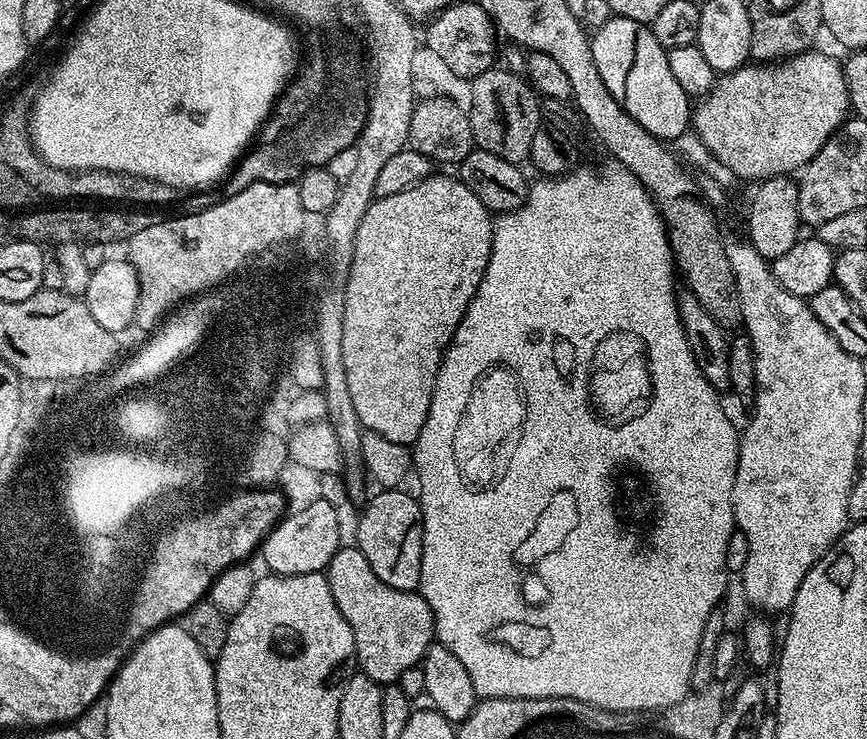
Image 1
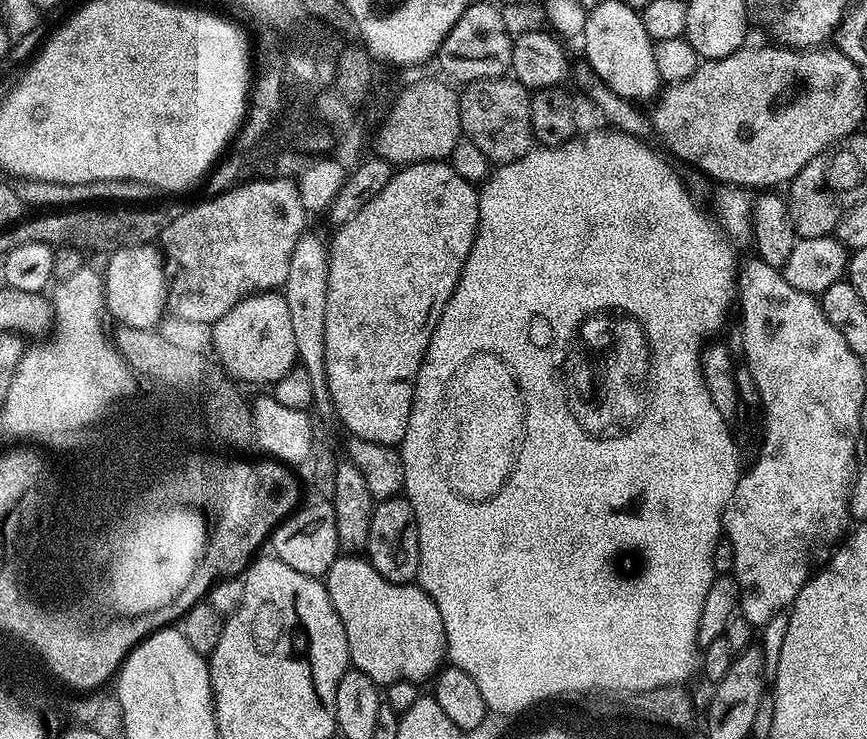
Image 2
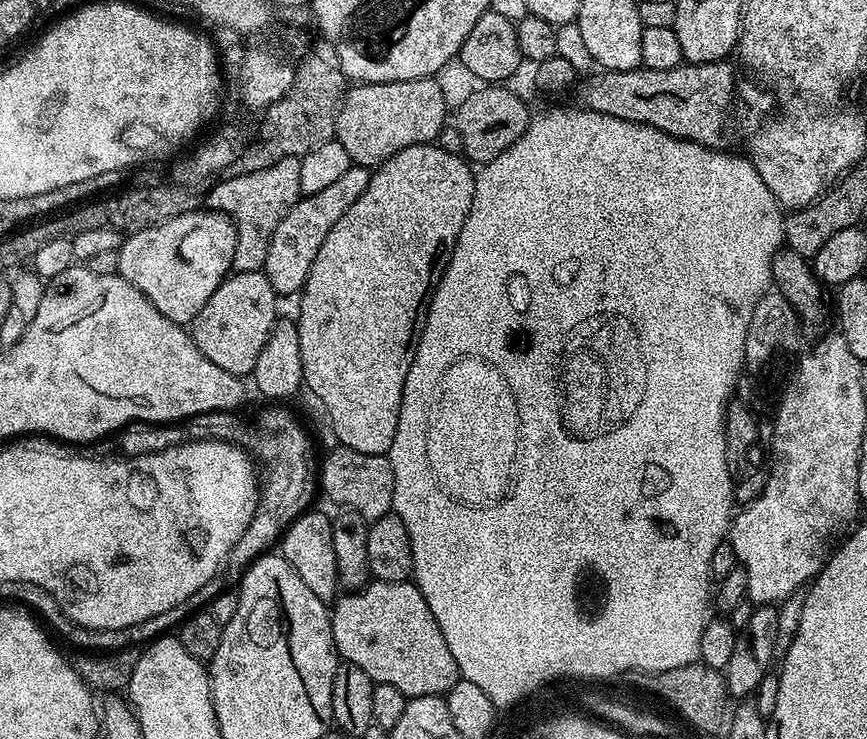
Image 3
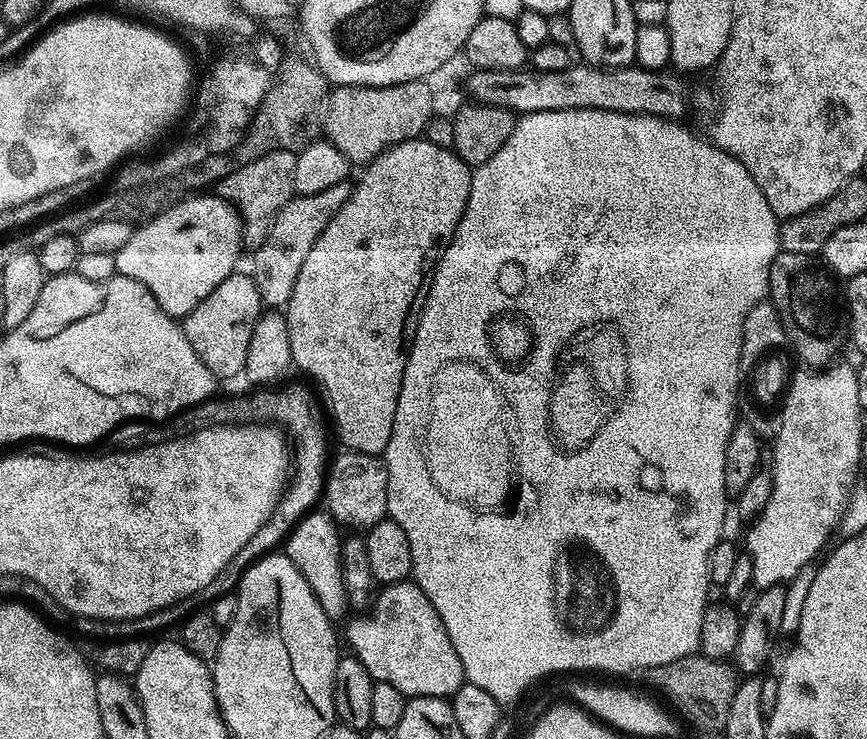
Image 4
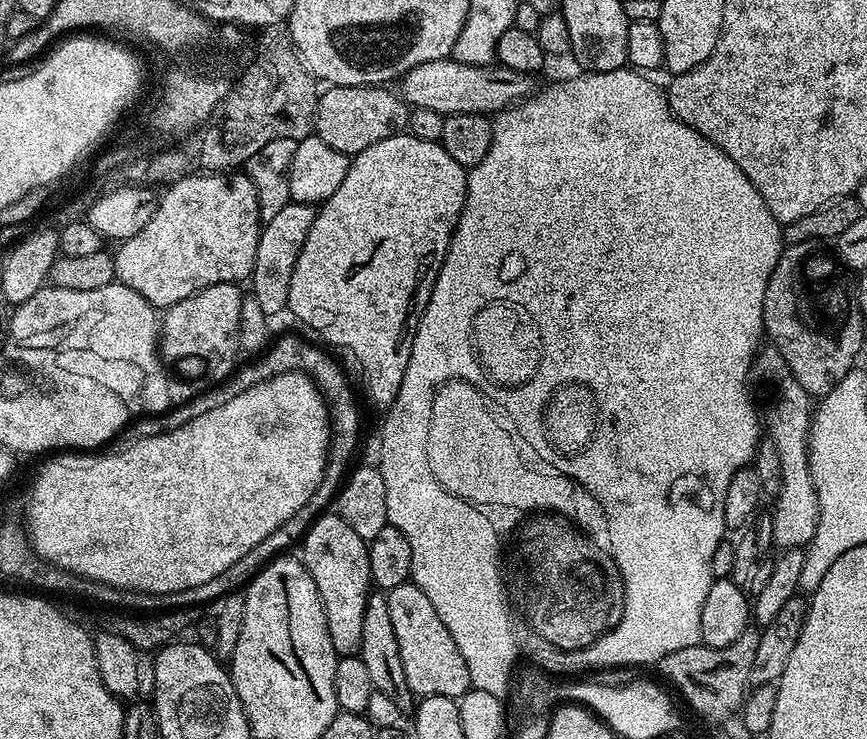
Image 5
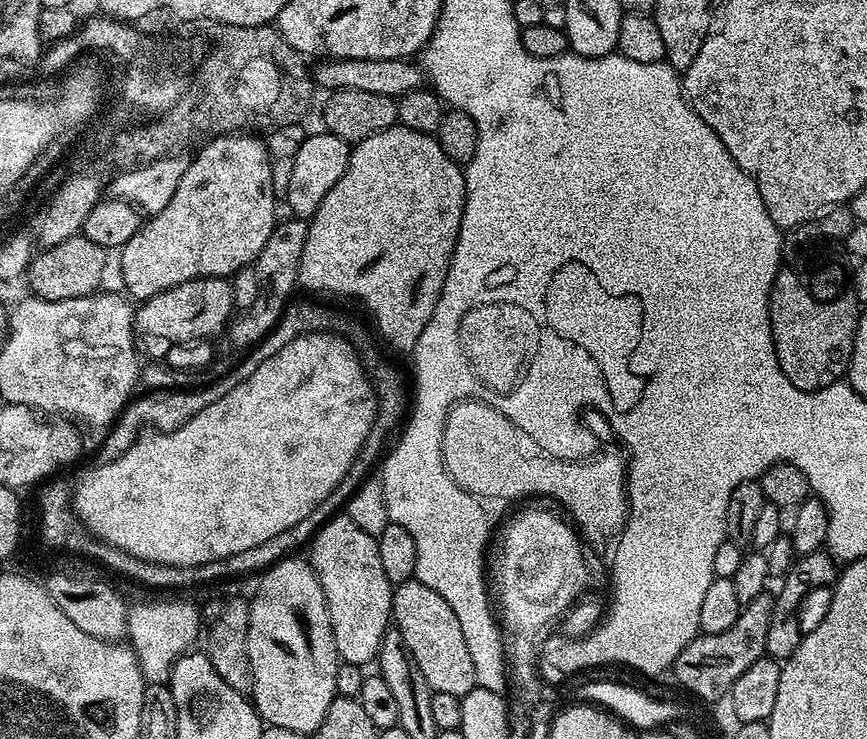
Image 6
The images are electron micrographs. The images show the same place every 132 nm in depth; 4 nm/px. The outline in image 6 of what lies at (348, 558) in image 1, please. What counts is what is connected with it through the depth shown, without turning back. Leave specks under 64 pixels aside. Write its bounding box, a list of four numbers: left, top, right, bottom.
[392,578,478,698]

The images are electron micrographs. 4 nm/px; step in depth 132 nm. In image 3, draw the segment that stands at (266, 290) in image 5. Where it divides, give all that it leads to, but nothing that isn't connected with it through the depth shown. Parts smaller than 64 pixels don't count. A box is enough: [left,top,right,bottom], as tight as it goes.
[262,168,369,297]

